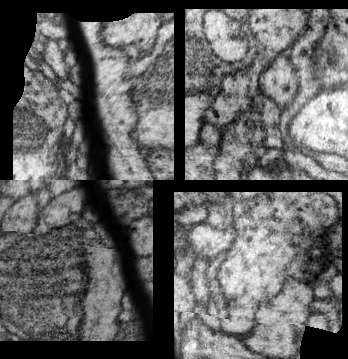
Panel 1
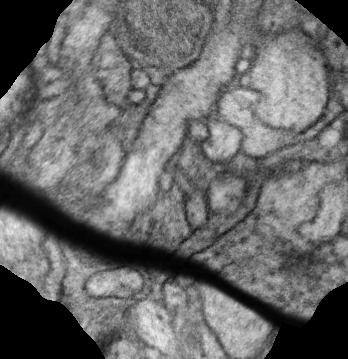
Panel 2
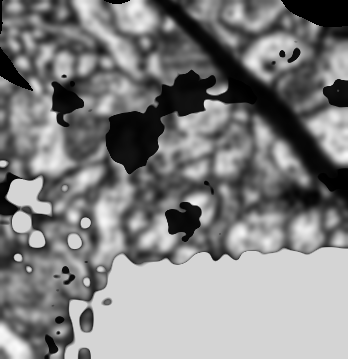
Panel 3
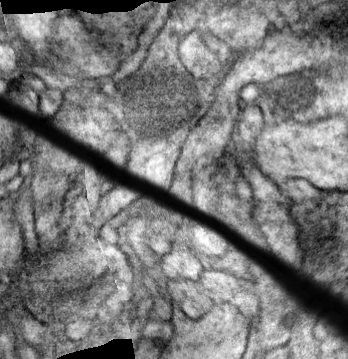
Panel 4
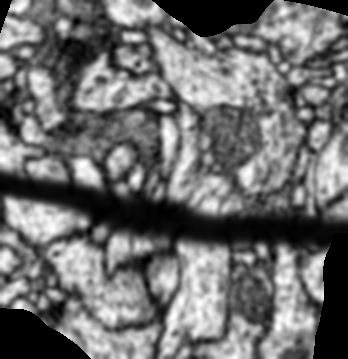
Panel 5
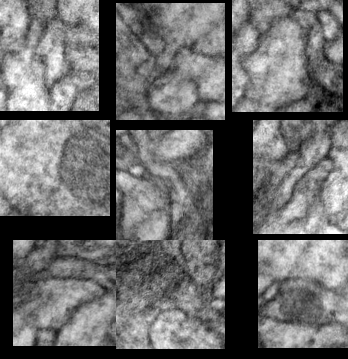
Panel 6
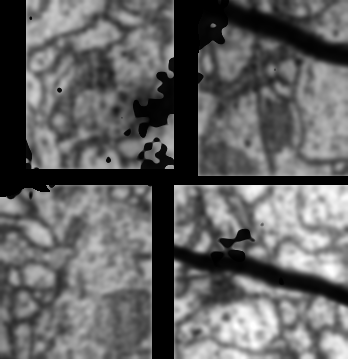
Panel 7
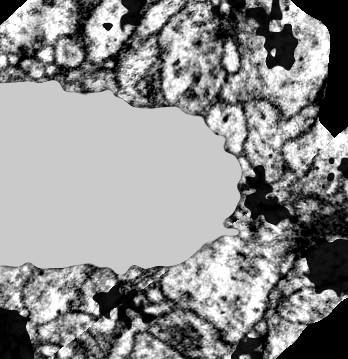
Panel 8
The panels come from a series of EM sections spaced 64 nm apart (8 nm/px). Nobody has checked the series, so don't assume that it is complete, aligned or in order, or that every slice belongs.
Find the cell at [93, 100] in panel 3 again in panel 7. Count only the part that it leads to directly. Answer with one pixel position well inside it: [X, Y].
[106, 307]

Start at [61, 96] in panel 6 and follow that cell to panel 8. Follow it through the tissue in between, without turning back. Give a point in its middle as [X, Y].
[100, 84]

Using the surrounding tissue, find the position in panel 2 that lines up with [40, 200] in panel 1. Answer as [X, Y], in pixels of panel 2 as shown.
[79, 69]

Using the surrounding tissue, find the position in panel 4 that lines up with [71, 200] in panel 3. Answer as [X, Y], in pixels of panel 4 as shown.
[105, 221]

